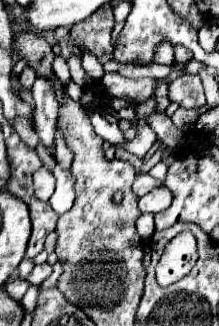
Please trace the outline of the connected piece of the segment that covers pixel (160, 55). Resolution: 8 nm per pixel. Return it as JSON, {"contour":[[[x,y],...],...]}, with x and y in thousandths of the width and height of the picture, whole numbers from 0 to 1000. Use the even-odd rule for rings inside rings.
{"contour":[[[740,123],[731,135],[712,135],[703,178],[694,178],[703,196],[767,196],[767,202],[785,202],[785,178],[795,178],[795,160],[785,160],[785,135],[767,123]]]}

